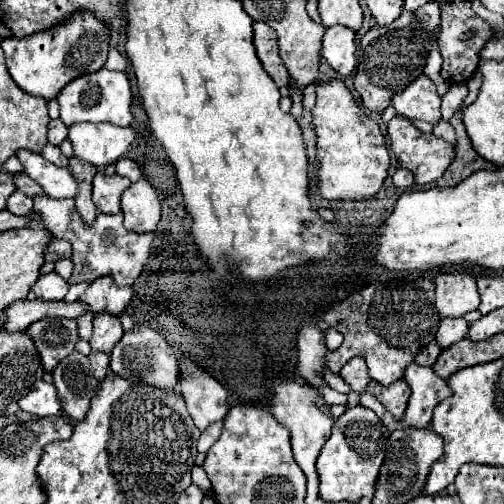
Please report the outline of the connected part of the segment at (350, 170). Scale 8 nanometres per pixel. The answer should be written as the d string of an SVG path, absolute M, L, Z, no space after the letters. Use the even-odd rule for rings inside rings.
M337 78L317 84L317 104L311 114L317 138L319 194L327 200L361 200L375 196L389 170L389 152L377 122L365 114L343 80Z

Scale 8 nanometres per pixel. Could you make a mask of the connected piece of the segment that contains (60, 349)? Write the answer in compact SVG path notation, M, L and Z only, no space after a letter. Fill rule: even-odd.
M67 318L39 320L39 324L31 324L31 328L27 328L25 332L35 342L45 372L51 372L59 364L59 360L73 352L79 338L77 322Z

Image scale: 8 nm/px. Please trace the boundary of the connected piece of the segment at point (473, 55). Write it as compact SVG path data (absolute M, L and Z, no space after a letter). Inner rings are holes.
M469 2L443 4L443 6L441 6L441 28L439 28L439 36L437 36L439 50L441 50L441 56L443 56L441 76L443 76L449 84L463 84L463 82L467 82L467 80L473 76L473 72L477 70L479 52L481 52L481 48L487 44L489 38L491 38L491 28L487 26L485 20L481 20L481 18L471 10L471 4L469 4ZM471 28L473 28L477 34L473 36L473 40L463 42L461 36L463 36L467 30L471 30Z

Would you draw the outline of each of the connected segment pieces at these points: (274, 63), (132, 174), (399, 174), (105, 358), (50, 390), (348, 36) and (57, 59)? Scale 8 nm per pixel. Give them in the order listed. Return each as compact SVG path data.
M265 22L253 23L253 44L257 48L257 58L261 60L265 72L273 78L277 88L285 88L289 84L289 72L285 64L279 58L279 48L277 48L277 36L271 26Z
M121 158L121 160L117 162L117 174L129 178L131 182L137 182L137 180L141 178L139 166L137 166L133 160L129 160L129 158Z
M397 168L395 174L393 174L393 184L395 184L397 188L409 190L409 188L413 188L413 174L407 172L407 170L403 170L403 168Z
M91 352L89 354L89 364L91 364L91 374L97 378L97 380L103 380L107 376L107 370L109 370L109 354L103 354L103 352Z
M39 382L27 396L23 396L19 402L19 408L25 412L31 412L35 416L61 416L61 404L57 400L55 386L49 382Z
M331 26L321 40L321 56L343 78L355 68L355 32L347 26Z
M79 10L61 24L37 32L27 38L5 38L1 42L7 58L7 68L17 86L31 96L55 98L59 90L77 76L97 72L107 60L111 44L111 30L91 10Z

